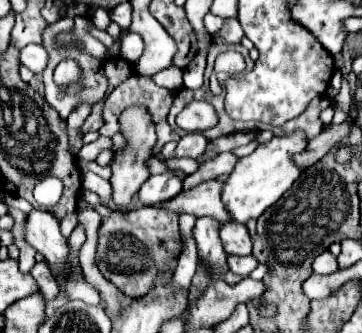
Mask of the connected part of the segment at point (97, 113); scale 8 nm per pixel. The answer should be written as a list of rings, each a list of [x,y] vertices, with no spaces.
[[[102,101],[96,103],[88,115],[88,119],[84,121],[82,125],[82,133],[88,133],[88,131],[98,131],[102,127]]]

